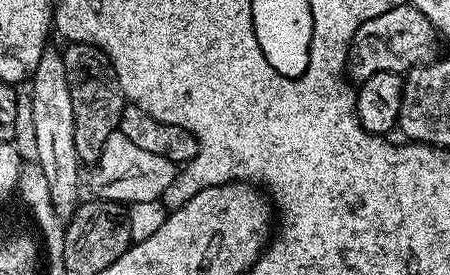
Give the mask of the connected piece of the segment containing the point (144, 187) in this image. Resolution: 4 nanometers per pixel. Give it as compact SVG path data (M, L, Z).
M119 130L113 132L107 142L103 142L103 150L90 168L93 168L87 172L87 184L89 180L89 188L93 191L90 193L96 199L116 200L122 206L160 201L179 171L178 165L167 158L159 158L159 154L151 154L148 150L135 146L135 142L131 142L131 138Z

